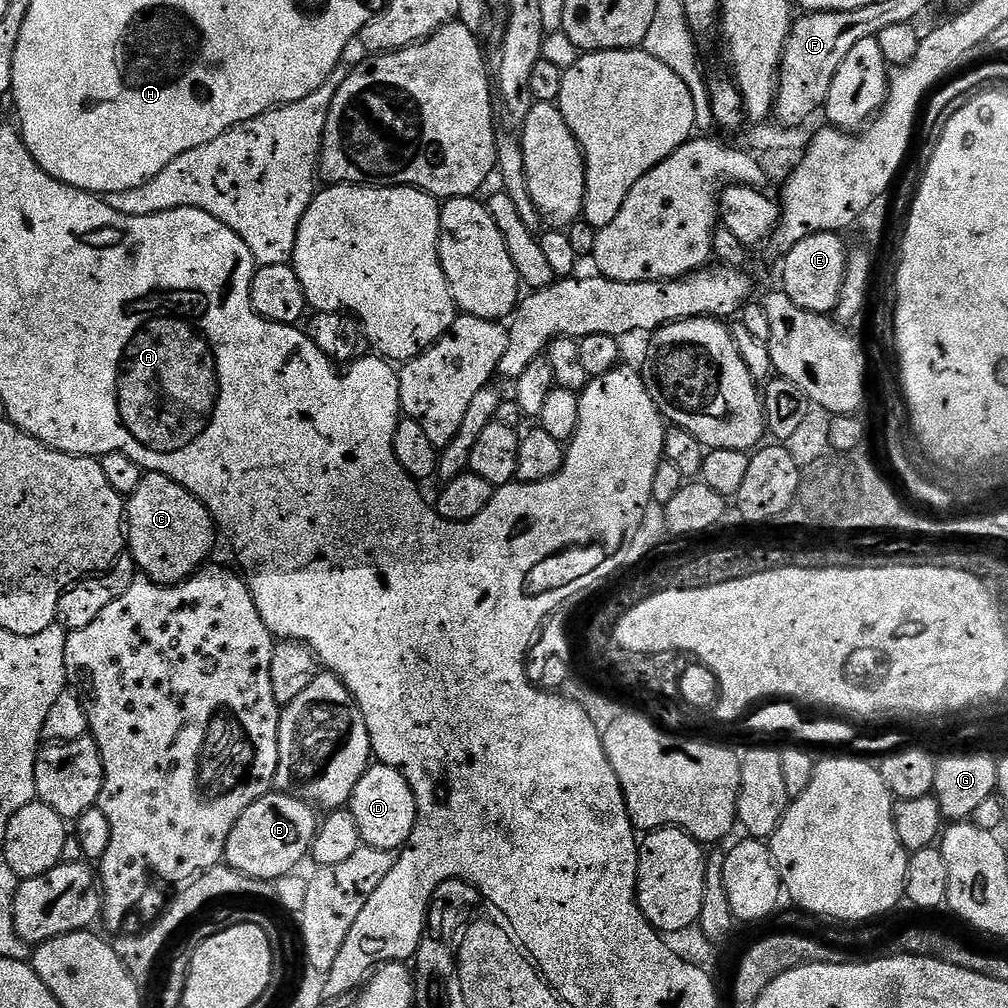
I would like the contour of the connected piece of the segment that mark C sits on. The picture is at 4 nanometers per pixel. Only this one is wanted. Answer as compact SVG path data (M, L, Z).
M157 472L141 475L138 482L138 490L134 490L132 496L126 500L126 548L132 554L132 561L136 563L137 569L147 579L156 584L180 584L201 568L205 567L208 555L212 547L218 541L218 529L212 522L212 516L198 502L196 496L190 495L178 482L166 478Z

